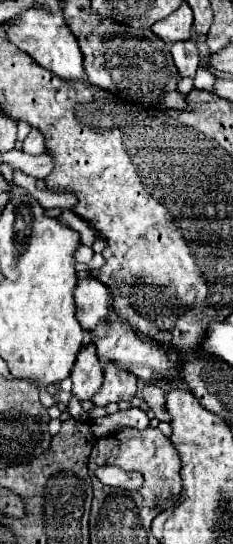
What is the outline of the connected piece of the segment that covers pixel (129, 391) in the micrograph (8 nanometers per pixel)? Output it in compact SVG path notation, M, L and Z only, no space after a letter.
M107 363L105 367L105 381L101 391L93 397L93 403L105 407L109 403L131 401L137 395L137 379L127 371L119 371L115 363Z

